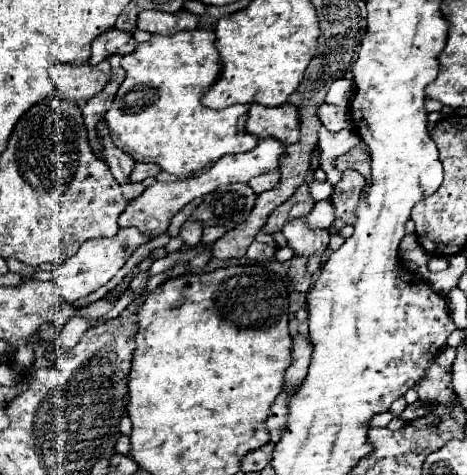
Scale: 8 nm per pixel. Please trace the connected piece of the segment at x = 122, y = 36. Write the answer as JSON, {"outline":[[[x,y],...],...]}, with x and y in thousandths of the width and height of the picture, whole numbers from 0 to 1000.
{"outline":[[[251,59],[229,63],[212,80],[203,80],[203,88],[195,93],[191,135],[208,139],[216,126],[238,122],[242,114],[255,114],[255,118],[281,114],[289,105],[289,97],[293,97],[293,88],[289,88],[289,80],[276,67],[259,67]]]}

